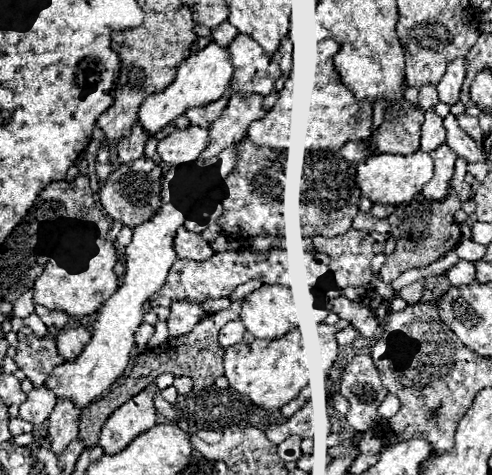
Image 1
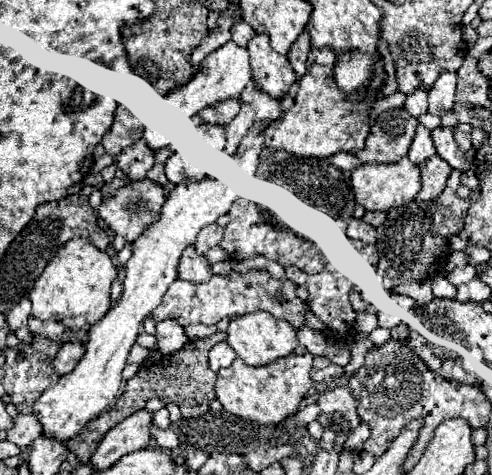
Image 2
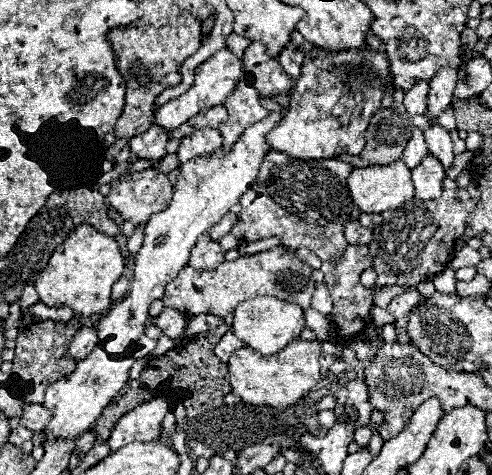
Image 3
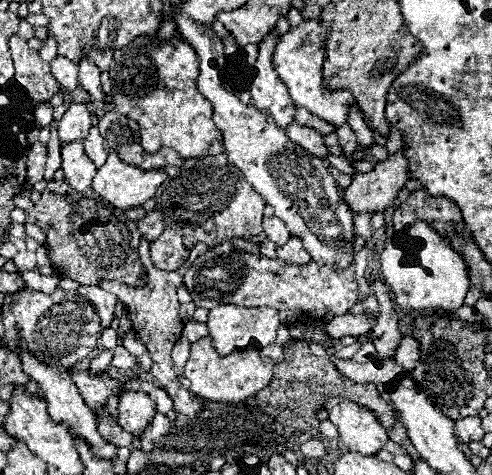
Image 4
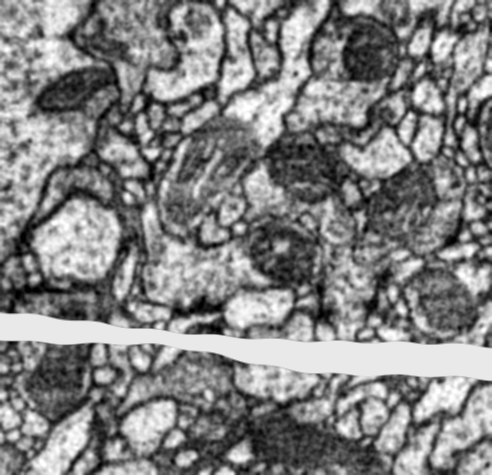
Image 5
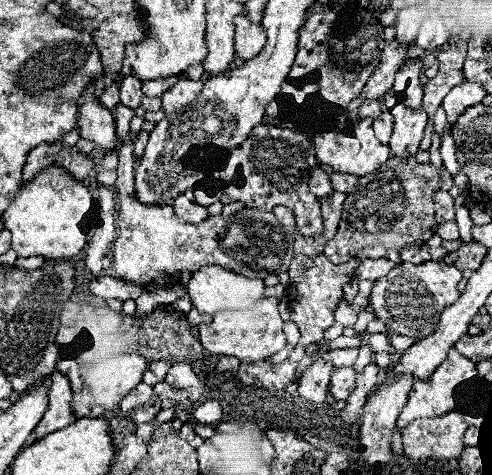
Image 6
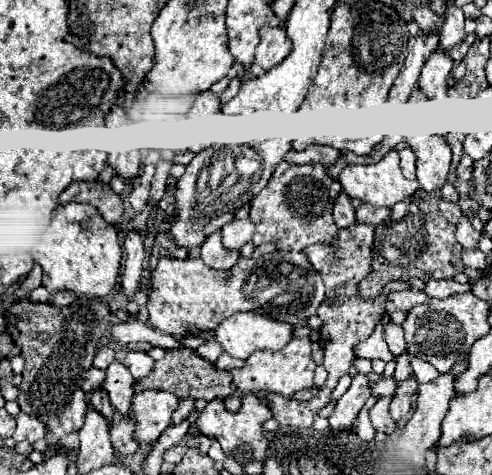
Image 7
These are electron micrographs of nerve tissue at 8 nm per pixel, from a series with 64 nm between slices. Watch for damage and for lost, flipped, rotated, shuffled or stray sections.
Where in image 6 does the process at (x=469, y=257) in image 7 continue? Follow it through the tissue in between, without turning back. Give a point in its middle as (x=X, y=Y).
(x=449, y=230)

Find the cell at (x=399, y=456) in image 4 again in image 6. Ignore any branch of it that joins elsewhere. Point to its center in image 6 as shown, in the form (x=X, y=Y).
(x=85, y=406)

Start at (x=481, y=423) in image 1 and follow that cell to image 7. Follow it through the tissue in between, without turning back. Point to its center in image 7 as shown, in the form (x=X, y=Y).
(x=491, y=409)

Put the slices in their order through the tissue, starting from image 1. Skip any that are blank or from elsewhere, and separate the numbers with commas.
1, 2, 3, 4, 5, 6, 7

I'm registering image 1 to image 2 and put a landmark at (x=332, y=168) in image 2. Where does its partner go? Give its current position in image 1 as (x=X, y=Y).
(x=337, y=156)

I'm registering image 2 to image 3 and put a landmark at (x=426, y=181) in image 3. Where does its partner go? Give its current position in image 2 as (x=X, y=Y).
(x=431, y=174)

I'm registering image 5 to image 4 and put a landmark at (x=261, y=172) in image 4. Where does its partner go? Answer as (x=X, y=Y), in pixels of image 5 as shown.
(x=243, y=154)

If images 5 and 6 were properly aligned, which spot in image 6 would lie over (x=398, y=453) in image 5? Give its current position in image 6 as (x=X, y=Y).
(x=359, y=425)

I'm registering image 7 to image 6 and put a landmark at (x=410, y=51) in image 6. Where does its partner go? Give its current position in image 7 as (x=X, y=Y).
(x=433, y=55)

